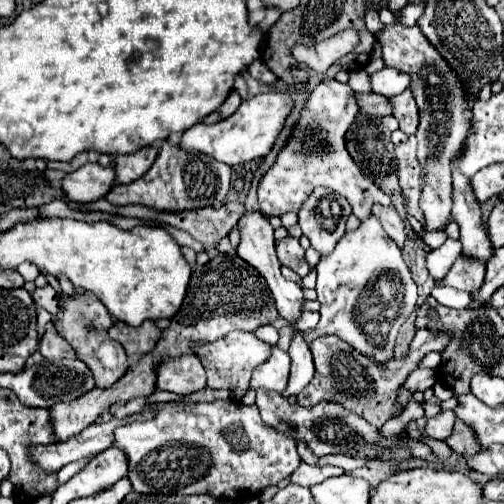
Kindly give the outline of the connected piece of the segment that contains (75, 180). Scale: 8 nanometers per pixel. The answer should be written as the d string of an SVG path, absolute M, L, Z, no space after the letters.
M99 162L95 164L85 164L79 170L67 174L63 178L63 192L69 200L73 202L95 202L103 198L115 184L115 170L113 164L101 166Z

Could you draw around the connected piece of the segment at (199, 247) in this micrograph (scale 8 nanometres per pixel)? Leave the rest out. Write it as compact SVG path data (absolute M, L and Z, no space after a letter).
M165 224L163 228L165 228L165 230L169 230L169 234L177 240L177 244L179 244L179 246L191 246L195 252L205 252L203 244L199 244L193 236L187 236L187 232L181 232L181 230L177 230L177 228L169 228L167 224Z

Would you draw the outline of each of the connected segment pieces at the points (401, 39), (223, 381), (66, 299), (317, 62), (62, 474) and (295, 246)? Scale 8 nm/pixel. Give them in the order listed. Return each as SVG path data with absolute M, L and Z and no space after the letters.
M399 22L395 26L385 26L383 32L377 34L377 40L383 46L383 60L387 66L397 68L399 72L407 72L411 76L411 92L419 106L419 162L423 164L423 194L421 194L421 210L425 214L427 230L443 230L451 220L451 162L455 160L455 152L467 136L467 124L471 120L473 96L459 82L449 64L435 52L435 48L427 42L423 32L417 26L405 28Z
M231 332L229 336L215 340L211 344L203 344L197 348L197 358L207 370L207 386L209 388L225 388L225 390L247 390L251 372L263 364L271 356L271 344L261 342L251 332Z
M77 290L75 296L61 294L59 308L61 312L53 318L55 328L59 328L57 334L61 334L73 346L73 350L77 352L77 358L81 358L89 366L89 370L93 372L95 384L99 388L113 386L127 372L127 356L123 346L111 340L107 334L107 330L115 324L113 316L107 312L103 302L91 296L91 292L83 292L83 290Z
M347 29L323 40L323 42L317 42L313 46L297 44L293 50L293 56L299 64L305 64L315 72L325 72L331 64L335 64L335 60L352 52L358 42L357 30Z
M96 455L79 460L78 462L73 462L71 464L63 466L58 472L58 485L63 485L69 481L77 472L82 470Z
M287 236L287 238L283 238L281 242L277 242L277 256L279 256L279 262L281 262L281 264L289 266L289 268L291 268L293 272L297 272L301 278L305 278L305 276L313 270L313 266L307 264L307 260L305 260L305 250L301 248L301 244L299 244L297 238Z

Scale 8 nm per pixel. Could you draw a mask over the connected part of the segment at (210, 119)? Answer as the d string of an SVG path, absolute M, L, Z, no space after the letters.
M233 90L233 92L231 92L231 96L225 100L225 104L223 104L217 112L209 114L207 118L203 118L203 122L205 122L205 124L215 124L215 122L219 122L219 120L227 118L227 116L231 116L231 114L239 108L239 104L241 104L241 98L239 98L237 90Z

